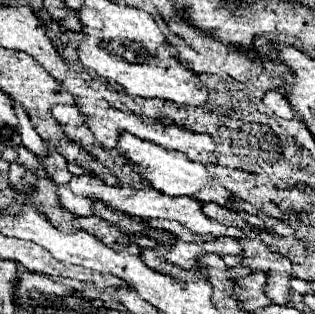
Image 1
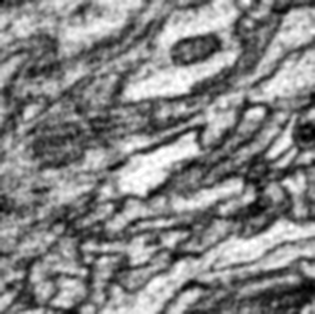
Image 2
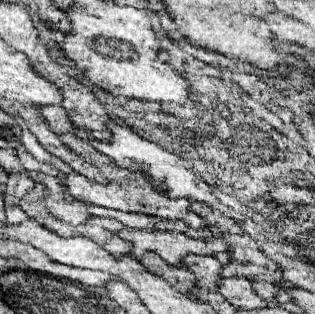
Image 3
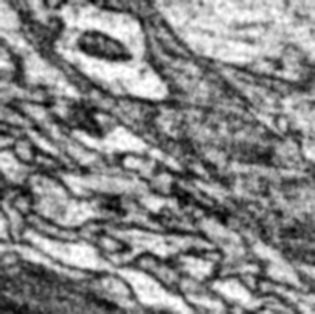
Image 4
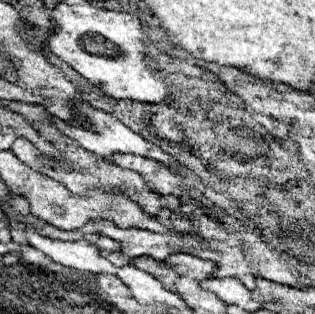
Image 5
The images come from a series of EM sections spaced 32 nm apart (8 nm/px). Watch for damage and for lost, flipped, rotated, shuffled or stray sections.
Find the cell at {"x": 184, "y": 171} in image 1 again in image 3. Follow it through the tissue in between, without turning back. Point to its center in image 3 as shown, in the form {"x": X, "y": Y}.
{"x": 127, "y": 150}

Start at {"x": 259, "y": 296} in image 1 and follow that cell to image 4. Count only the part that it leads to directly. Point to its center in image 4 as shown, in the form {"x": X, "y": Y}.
{"x": 234, "y": 292}

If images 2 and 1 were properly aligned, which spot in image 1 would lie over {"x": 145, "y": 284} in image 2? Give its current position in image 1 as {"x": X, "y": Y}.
{"x": 169, "y": 284}

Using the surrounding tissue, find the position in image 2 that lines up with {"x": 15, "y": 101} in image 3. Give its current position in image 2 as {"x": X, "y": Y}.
{"x": 299, "y": 101}

